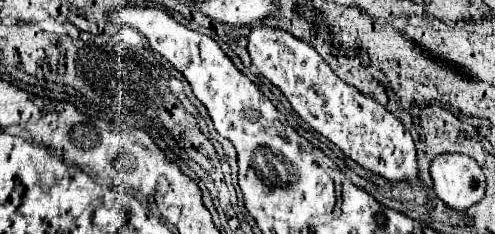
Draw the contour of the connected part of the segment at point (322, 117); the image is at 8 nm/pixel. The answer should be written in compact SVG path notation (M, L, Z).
M258 26L250 30L248 52L252 64L264 78L282 90L298 116L334 142L348 158L386 180L416 182L416 148L404 124L372 98L362 96L354 86L342 82L310 44L284 30Z

